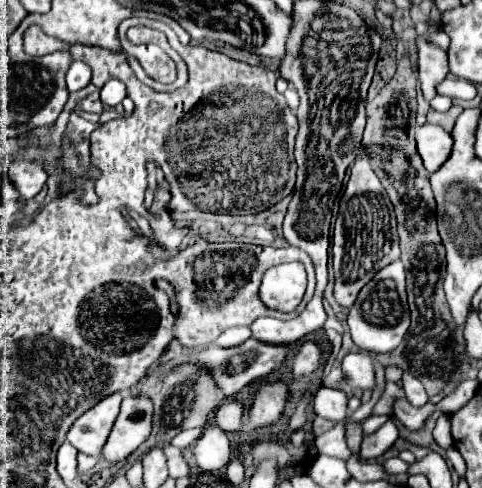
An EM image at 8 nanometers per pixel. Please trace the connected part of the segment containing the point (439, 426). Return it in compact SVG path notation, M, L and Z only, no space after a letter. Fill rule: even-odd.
M440 414L440 418L436 420L436 428L434 428L434 440L446 450L450 446L454 446L452 434L450 434L450 414Z

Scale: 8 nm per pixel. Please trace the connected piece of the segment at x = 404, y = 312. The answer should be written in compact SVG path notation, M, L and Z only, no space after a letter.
M386 266L380 272L374 274L374 280L370 280L358 294L354 306L348 312L348 328L354 344L360 350L366 352L392 352L402 340L404 334L410 328L410 312L408 312L408 302L406 302L406 284L404 284L404 268L400 266Z

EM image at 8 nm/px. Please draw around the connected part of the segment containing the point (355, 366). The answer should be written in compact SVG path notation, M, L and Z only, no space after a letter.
M356 352L356 354L344 356L344 360L342 360L342 372L344 372L346 382L352 388L358 388L362 392L376 388L374 360L370 358L370 354Z

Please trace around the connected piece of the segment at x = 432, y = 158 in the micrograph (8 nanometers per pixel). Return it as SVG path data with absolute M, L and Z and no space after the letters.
M424 124L416 128L416 146L418 154L424 160L424 168L428 172L436 172L450 156L454 140L452 136L434 124Z

